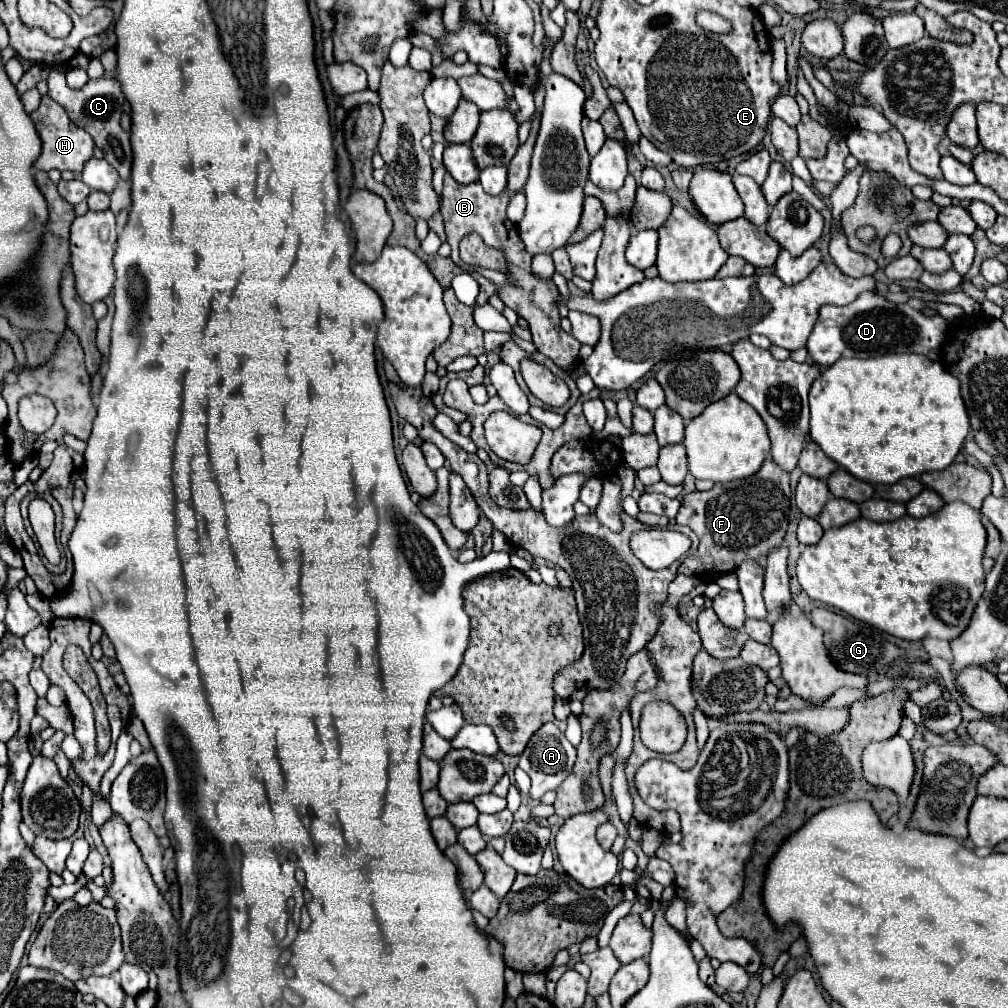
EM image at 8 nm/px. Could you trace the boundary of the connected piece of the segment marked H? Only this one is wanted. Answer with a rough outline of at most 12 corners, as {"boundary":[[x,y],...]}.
{"boundary":[[47,96],[31,114],[35,168],[81,172],[93,138]]}

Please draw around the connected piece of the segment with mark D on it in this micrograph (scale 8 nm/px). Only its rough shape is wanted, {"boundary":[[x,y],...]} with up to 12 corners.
{"boundary":[[867,292],[823,306],[807,350],[839,358],[937,360],[951,324]]}

